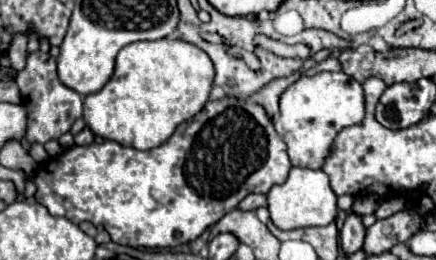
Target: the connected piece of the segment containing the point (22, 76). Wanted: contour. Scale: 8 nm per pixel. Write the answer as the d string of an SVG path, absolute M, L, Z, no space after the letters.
M40 50L30 54L26 60L26 68L20 74L16 74L16 84L20 88L24 106L28 110L26 138L30 142L46 144L48 140L58 140L62 134L66 134L72 128L74 120L82 116L82 96L66 88L58 80L56 60L50 54L42 54Z

